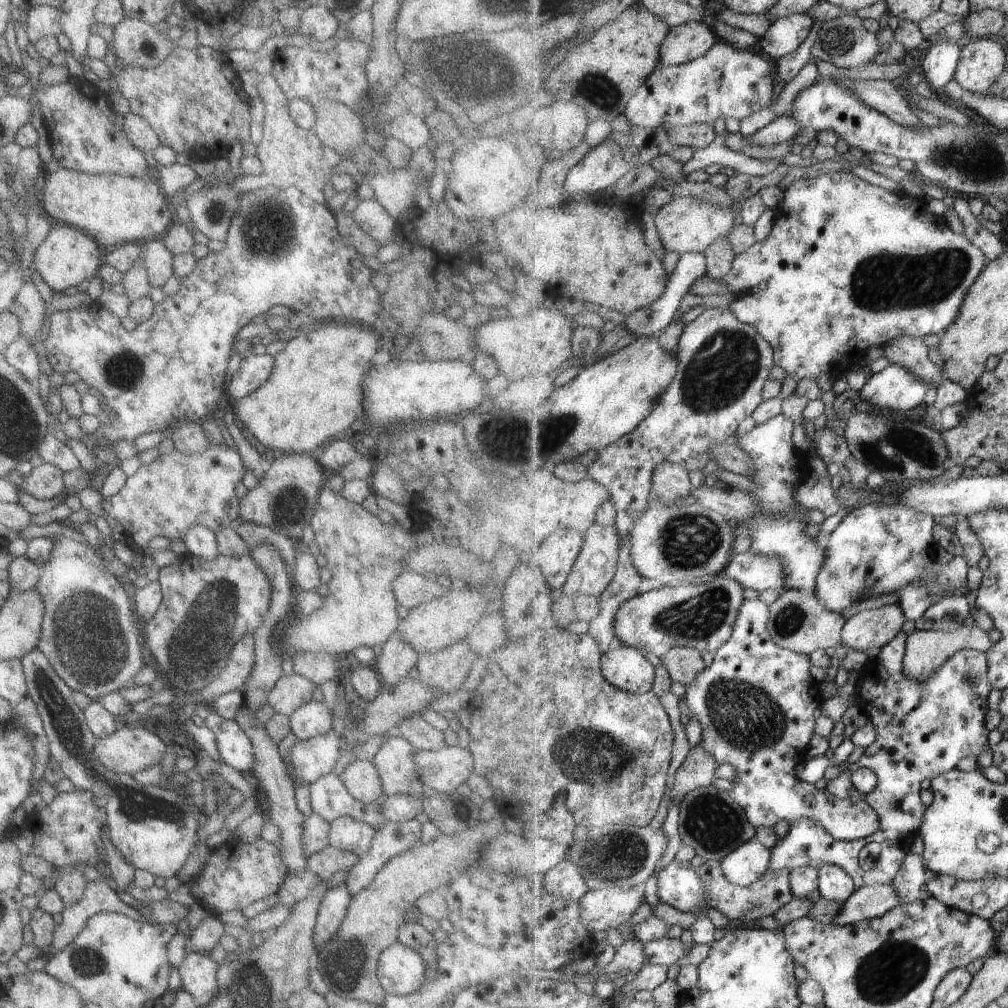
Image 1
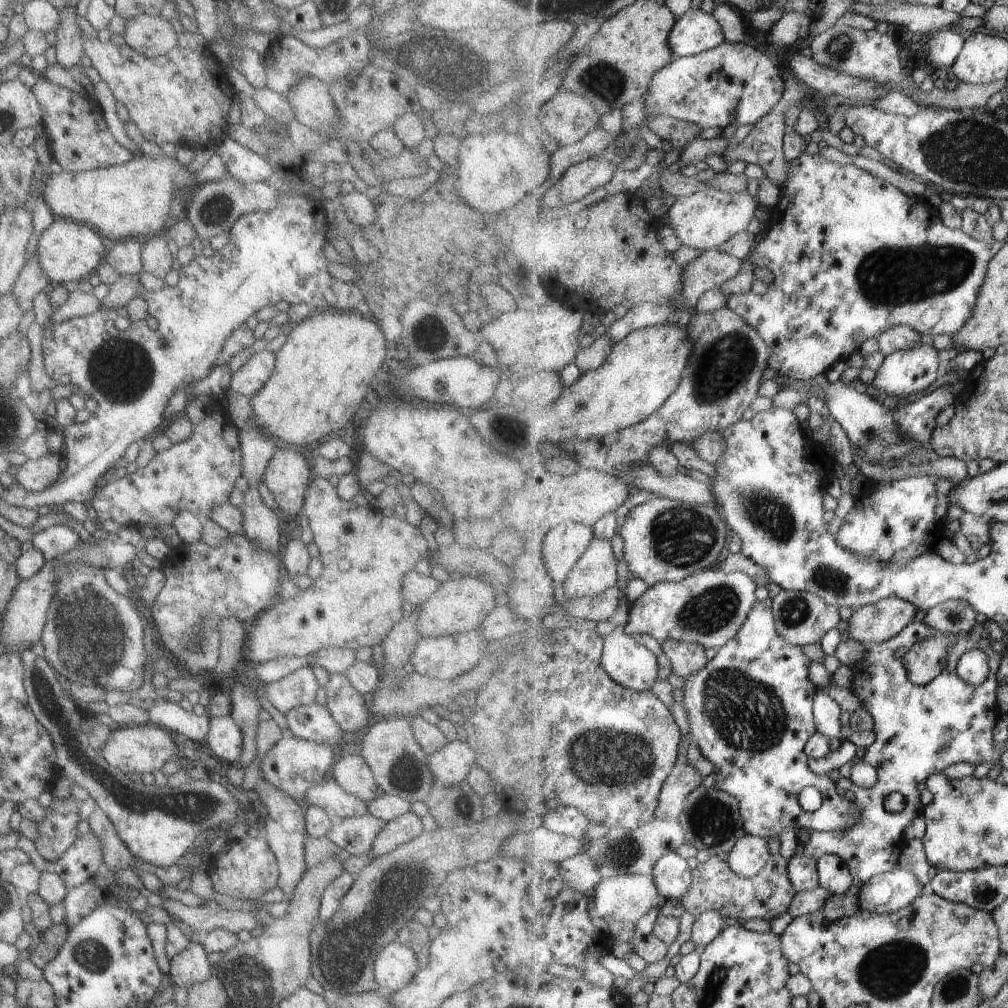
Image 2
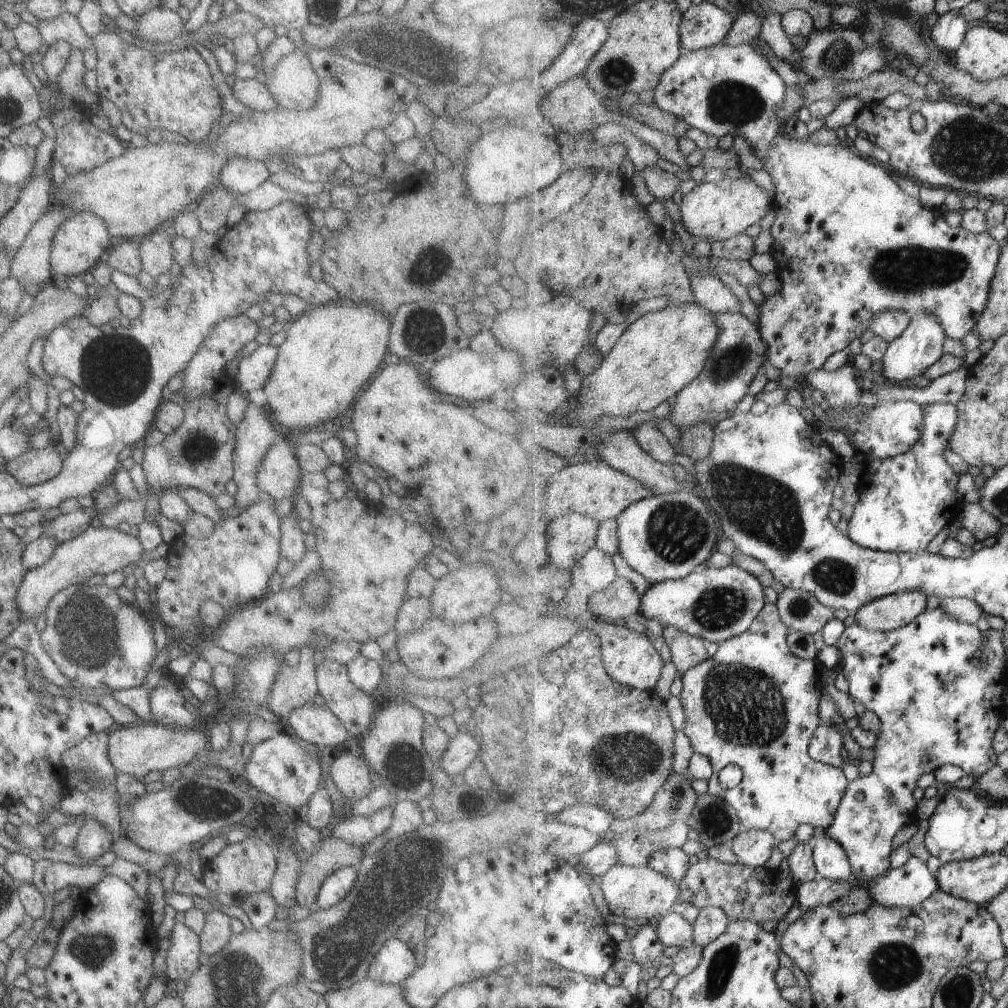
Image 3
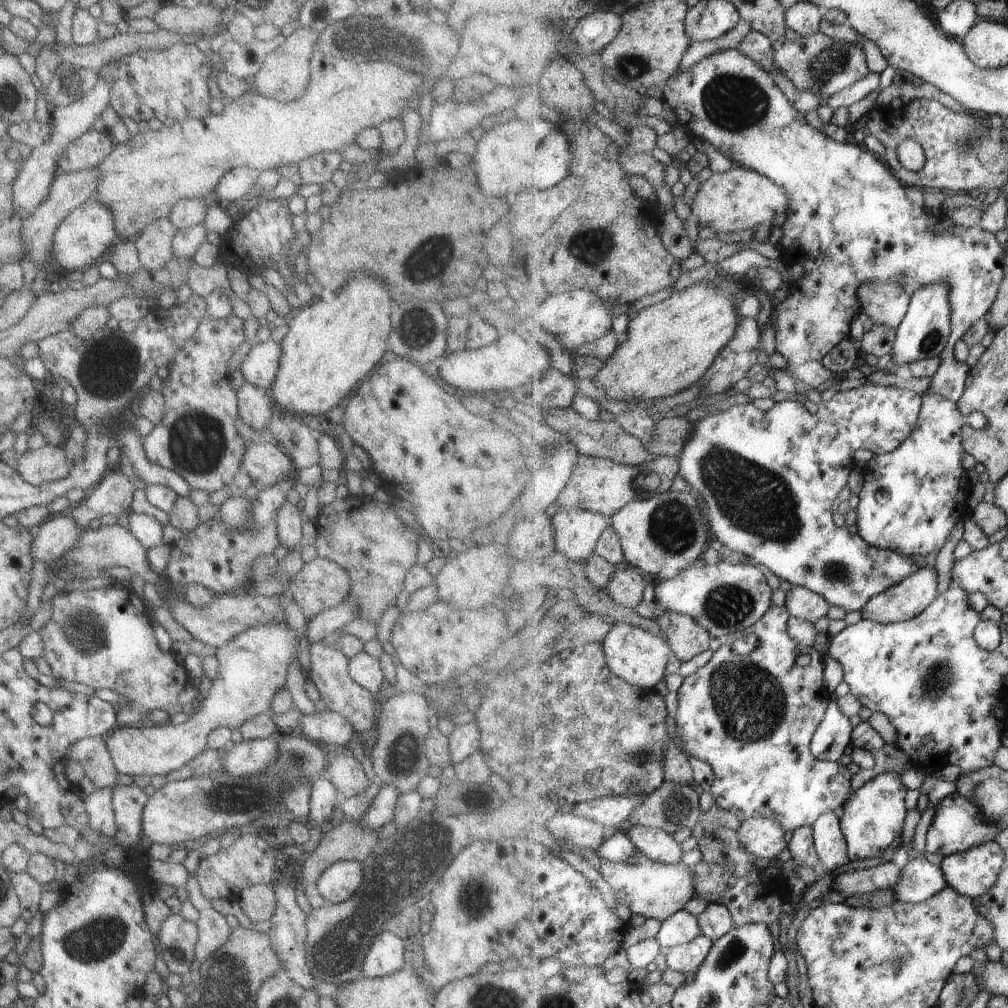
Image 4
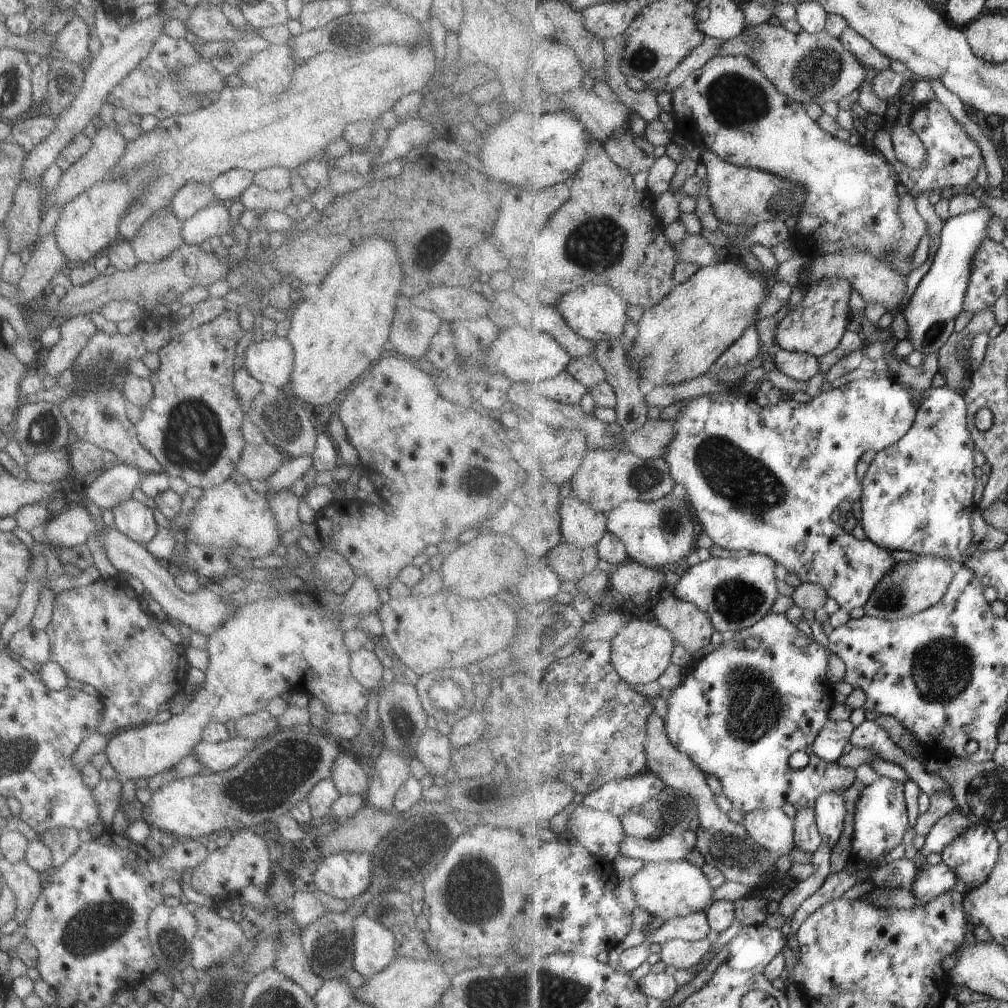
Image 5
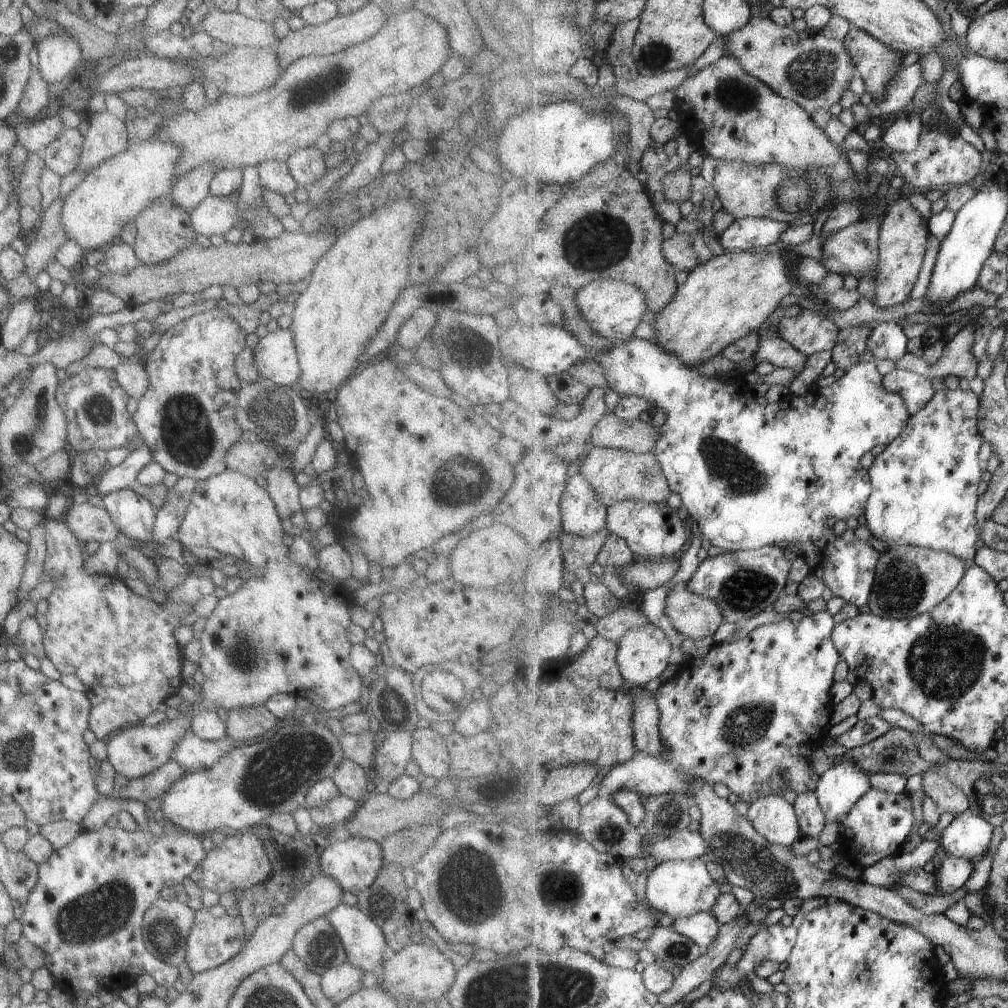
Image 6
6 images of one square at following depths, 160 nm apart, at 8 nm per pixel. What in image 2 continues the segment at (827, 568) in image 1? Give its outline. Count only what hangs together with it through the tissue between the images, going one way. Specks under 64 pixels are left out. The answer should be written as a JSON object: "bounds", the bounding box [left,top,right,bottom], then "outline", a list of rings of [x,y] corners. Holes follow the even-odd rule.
{"bounds":[836,476,945,565],"outline":[[[936,476],[911,477],[903,481],[874,482],[874,491],[861,500],[856,500],[849,513],[843,518],[836,534],[838,543],[851,552],[875,557],[879,562],[890,565],[907,565],[922,554],[936,551],[936,546],[945,538],[943,524],[945,518],[937,520],[937,488]]]}

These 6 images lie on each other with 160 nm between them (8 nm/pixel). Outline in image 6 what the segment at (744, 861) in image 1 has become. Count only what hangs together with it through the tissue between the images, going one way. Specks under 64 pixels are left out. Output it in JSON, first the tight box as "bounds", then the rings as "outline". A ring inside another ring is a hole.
{"bounds":[746,794,802,846],"outline":[[[767,794],[761,796],[757,802],[753,802],[746,814],[747,818],[754,824],[755,829],[772,844],[791,846],[802,837],[802,831],[798,822],[798,814],[795,804],[790,804],[779,794]]]}

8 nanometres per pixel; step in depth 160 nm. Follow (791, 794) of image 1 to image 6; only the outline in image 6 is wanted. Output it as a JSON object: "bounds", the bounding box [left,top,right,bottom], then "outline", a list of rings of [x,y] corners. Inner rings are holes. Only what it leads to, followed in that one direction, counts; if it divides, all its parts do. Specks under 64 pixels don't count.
{"bounds":[599,610,843,804],"outline":[[[827,610],[817,612],[817,614],[812,614],[811,616],[805,616],[797,622],[793,622],[793,620],[785,617],[781,622],[765,624],[755,628],[745,638],[741,638],[741,640],[727,642],[727,644],[714,644],[703,658],[690,659],[681,667],[676,678],[662,683],[654,693],[654,698],[657,700],[659,710],[662,714],[660,734],[662,735],[663,746],[667,750],[663,754],[646,754],[645,752],[638,751],[635,757],[631,758],[629,762],[623,762],[623,764],[615,766],[600,778],[599,795],[612,798],[617,790],[633,790],[633,792],[639,792],[645,799],[652,795],[663,795],[671,792],[687,794],[690,792],[691,784],[695,780],[703,780],[703,782],[707,782],[707,784],[713,786],[718,783],[725,784],[729,786],[731,793],[735,794],[740,800],[749,802],[749,804],[757,802],[761,796],[766,796],[767,794],[783,795],[781,790],[787,790],[787,788],[791,788],[797,796],[803,794],[803,792],[816,790],[821,775],[815,774],[811,770],[809,760],[813,752],[825,742],[827,731],[831,724],[831,716],[835,708],[833,700],[831,700],[831,688],[836,682],[834,676],[837,666],[843,660],[841,652],[835,646],[834,639],[832,638],[837,626],[834,616]],[[715,698],[717,698],[718,703],[715,706],[711,706],[711,702]]]}

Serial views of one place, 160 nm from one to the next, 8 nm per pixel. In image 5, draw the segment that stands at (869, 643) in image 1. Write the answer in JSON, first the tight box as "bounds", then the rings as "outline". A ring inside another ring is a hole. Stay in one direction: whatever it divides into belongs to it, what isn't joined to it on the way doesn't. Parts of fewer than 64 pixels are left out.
{"bounds":[864,554,955,620],"outline":[[[923,554],[909,562],[897,562],[895,570],[879,582],[874,596],[864,607],[864,613],[879,619],[898,620],[924,612],[943,600],[955,580],[955,574],[951,564],[937,556]]]}

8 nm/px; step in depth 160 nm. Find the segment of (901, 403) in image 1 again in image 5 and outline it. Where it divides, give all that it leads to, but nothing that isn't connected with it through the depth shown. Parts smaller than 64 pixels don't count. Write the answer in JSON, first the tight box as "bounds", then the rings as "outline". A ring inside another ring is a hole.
{"bounds":[903,206,995,356],"outline":[[[979,206],[977,210],[951,217],[943,224],[940,245],[934,261],[903,308],[908,325],[907,339],[914,350],[924,356],[933,352],[939,353],[949,340],[949,336],[955,332],[955,320],[965,308],[975,256],[989,238],[989,224],[993,216],[995,215],[989,208]]]}

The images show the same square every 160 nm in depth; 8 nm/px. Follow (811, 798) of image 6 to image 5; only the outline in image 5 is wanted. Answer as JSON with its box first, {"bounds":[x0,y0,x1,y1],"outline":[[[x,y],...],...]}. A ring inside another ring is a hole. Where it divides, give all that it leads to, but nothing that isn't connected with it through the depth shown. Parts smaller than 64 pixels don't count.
{"bounds":[794,808,824,856],"outline":[[[799,808],[794,820],[797,849],[813,856],[824,842],[817,825],[815,808]]]}

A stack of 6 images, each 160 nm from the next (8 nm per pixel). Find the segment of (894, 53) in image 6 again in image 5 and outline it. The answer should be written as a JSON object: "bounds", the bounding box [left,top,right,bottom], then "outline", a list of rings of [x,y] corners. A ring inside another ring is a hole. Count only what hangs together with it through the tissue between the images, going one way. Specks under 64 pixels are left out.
{"bounds":[838,27,893,73],"outline":[[[852,27],[847,28],[838,38],[863,66],[878,73],[889,70],[893,60],[879,51],[869,39],[858,34]]]}

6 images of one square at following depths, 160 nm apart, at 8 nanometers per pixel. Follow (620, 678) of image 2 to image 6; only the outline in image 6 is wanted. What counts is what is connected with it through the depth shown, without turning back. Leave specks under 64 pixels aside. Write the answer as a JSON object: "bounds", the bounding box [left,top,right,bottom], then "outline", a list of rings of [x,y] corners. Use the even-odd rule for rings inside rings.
{"bounds":[617,623,673,688],"outline":[[[655,623],[629,630],[618,646],[617,663],[620,675],[626,684],[631,684],[631,687],[641,688],[655,678],[660,679],[661,674],[670,666],[673,643],[667,638],[665,630]]]}

